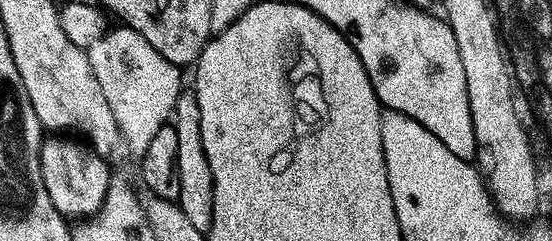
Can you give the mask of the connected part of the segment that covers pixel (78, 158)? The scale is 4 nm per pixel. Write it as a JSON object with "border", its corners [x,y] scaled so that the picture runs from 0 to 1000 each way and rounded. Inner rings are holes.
{"border":[[[91,564],[76,593],[74,697],[80,780],[87,780],[94,846],[101,846],[105,876],[121,909],[154,913],[176,888],[192,851],[196,780],[203,751],[199,689],[201,676],[183,656],[170,627],[170,610],[154,585],[136,581],[127,564]]]}

